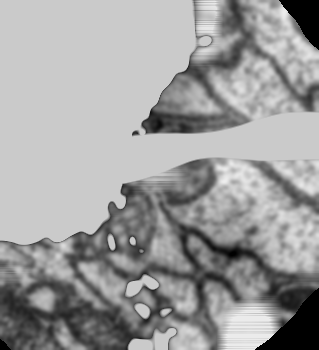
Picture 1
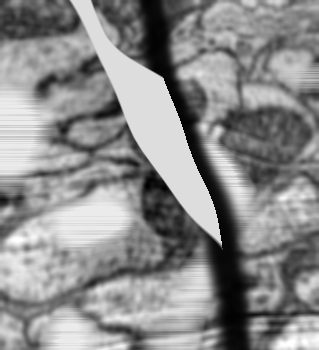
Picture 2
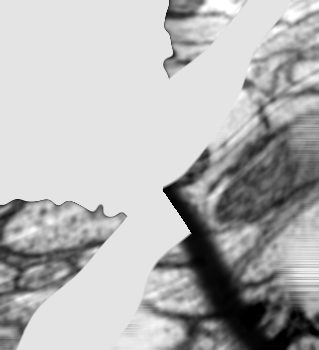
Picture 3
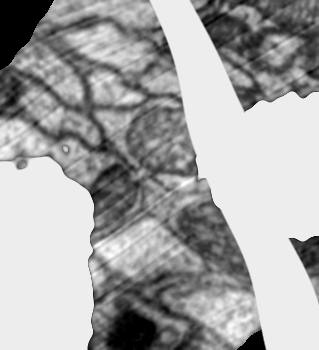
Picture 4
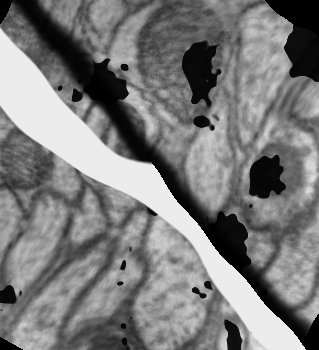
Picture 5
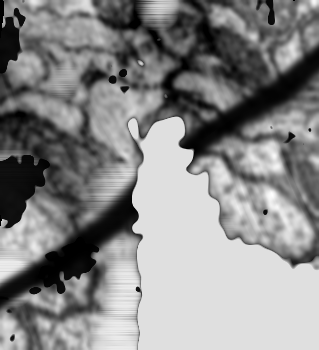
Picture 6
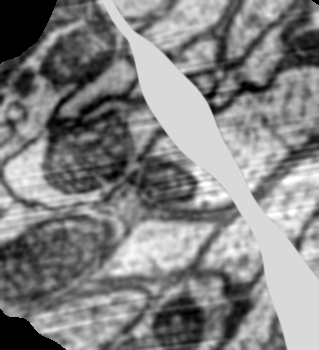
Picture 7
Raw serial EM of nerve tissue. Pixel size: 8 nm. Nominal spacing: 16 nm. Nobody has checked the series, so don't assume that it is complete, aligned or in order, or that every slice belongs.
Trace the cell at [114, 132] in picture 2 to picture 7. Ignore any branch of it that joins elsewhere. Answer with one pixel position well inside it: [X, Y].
[203, 55]

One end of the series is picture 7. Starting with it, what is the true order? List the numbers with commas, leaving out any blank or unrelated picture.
7, 5, 1, 4, 6, 3, 2

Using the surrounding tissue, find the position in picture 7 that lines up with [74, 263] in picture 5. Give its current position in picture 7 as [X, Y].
[225, 41]

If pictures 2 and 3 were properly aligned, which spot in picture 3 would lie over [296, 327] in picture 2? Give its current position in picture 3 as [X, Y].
[297, 349]

